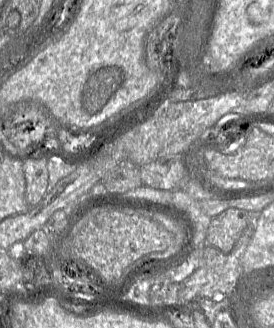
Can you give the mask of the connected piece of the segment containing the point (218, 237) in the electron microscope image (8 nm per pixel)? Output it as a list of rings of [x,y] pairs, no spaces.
[[[229,208],[218,216],[213,217],[207,229],[206,245],[215,247],[223,253],[229,253],[247,226],[252,223],[252,217],[255,215],[258,214],[251,214],[248,211],[238,208]]]

